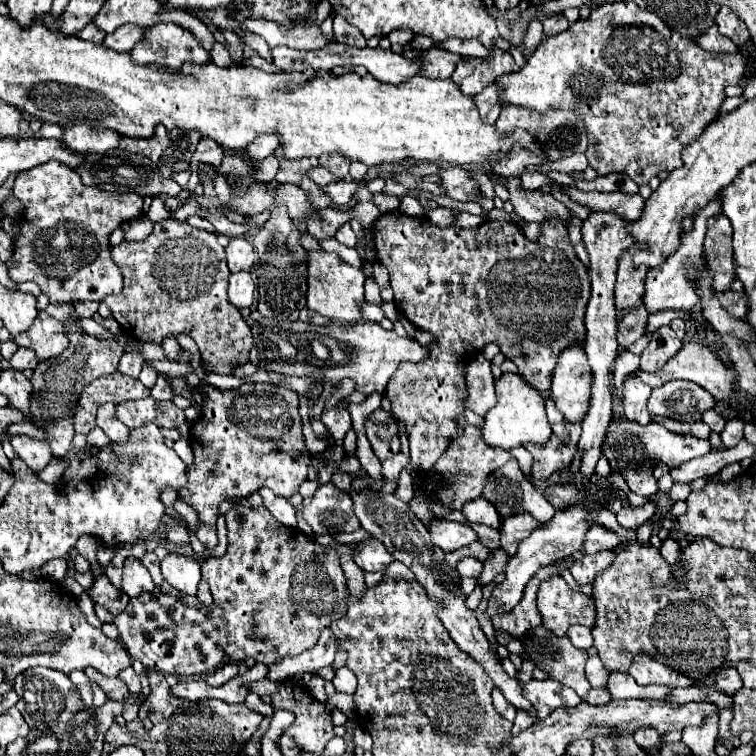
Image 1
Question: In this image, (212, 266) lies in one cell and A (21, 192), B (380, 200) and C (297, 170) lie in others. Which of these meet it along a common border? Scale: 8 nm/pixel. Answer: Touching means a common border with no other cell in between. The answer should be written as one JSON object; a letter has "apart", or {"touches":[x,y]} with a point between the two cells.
{"A":{"touches":[122,280]},"B":"apart","C":"apart"}

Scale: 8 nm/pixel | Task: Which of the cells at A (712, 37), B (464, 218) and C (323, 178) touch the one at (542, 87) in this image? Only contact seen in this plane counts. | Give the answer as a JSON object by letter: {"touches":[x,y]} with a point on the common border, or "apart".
{"A":{"touches":[713,51]},"B":"apart","C":"apart"}

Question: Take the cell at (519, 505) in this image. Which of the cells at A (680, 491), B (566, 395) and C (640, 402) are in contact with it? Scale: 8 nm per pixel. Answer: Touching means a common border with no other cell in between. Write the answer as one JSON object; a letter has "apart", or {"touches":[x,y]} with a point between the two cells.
{"A":"apart","B":"apart","C":"apart"}

